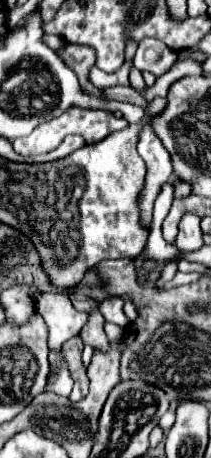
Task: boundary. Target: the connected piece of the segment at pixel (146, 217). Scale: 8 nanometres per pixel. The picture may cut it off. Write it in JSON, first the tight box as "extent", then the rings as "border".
{"extent":[137,125,173,229],"border":[[[145,125],[139,133],[137,141],[137,151],[147,163],[147,177],[145,177],[145,189],[141,193],[141,221],[149,229],[151,227],[151,215],[153,215],[153,201],[159,195],[159,189],[169,177],[173,175],[171,171],[171,159],[169,153],[163,149],[161,139],[151,131],[149,125]]]}

